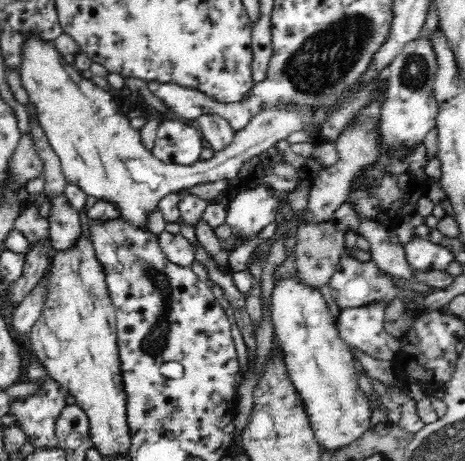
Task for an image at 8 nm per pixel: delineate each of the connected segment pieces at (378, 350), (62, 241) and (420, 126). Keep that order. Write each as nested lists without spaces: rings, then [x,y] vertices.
[[[367,304],[361,307],[342,308],[336,322],[338,335],[351,349],[358,348],[378,360],[392,361],[402,350],[401,338],[386,333],[384,315],[384,305]]]
[[[66,194],[45,195],[43,200],[50,198],[52,208],[48,216],[49,238],[52,240],[54,252],[70,249],[78,240],[82,232],[80,213],[72,207]]]
[[[416,38],[406,42],[386,68],[386,100],[381,108],[380,132],[385,148],[397,148],[399,152],[422,142],[426,133],[435,127],[438,105],[433,91],[434,74],[436,74],[436,55],[430,40]]]

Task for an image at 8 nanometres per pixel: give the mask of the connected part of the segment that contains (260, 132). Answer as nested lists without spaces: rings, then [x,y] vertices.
[[[30,30],[20,48],[20,66],[17,70],[29,100],[36,107],[40,126],[47,134],[50,146],[61,160],[61,167],[66,179],[70,183],[78,183],[78,186],[88,196],[118,204],[121,216],[140,229],[147,229],[147,215],[164,196],[198,184],[216,182],[223,178],[234,180],[244,162],[262,154],[268,148],[272,148],[280,140],[286,139],[290,132],[301,130],[302,122],[311,118],[313,122],[318,123],[319,127],[319,123],[324,120],[324,113],[320,113],[316,109],[311,110],[310,107],[304,105],[298,105],[297,108],[310,110],[307,115],[302,115],[302,111],[288,111],[288,107],[280,109],[274,106],[261,109],[244,128],[235,131],[232,142],[226,148],[214,151],[214,156],[210,160],[200,160],[191,165],[177,165],[158,160],[152,152],[144,147],[141,132],[130,125],[130,119],[122,114],[110,93],[96,85],[91,79],[82,77],[80,71],[67,64],[64,55],[59,53],[58,48],[55,48],[54,40],[43,40],[43,36],[39,36],[39,32]]]

